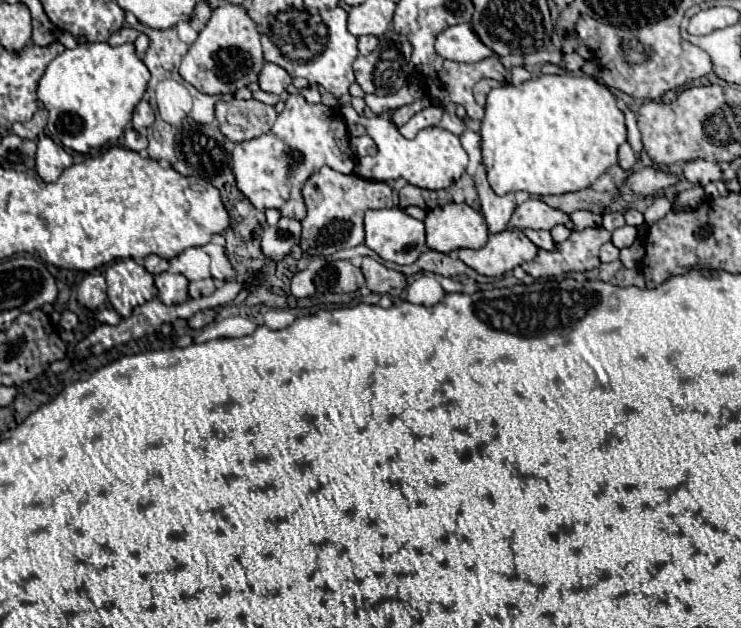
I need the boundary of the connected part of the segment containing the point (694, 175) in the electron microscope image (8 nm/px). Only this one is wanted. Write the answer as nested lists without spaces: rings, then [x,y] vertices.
[[[694,160],[684,166],[684,178],[690,180],[694,186],[706,186],[708,182],[722,180],[722,168],[716,162]]]

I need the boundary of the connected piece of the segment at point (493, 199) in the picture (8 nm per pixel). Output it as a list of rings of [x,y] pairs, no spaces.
[[[484,164],[478,166],[478,170],[474,174],[474,182],[476,182],[476,190],[478,190],[478,196],[480,196],[480,204],[482,204],[482,214],[488,222],[490,232],[506,230],[506,224],[508,224],[508,220],[510,220],[510,216],[516,208],[514,194],[506,194],[506,196],[494,194],[494,190],[488,184]]]

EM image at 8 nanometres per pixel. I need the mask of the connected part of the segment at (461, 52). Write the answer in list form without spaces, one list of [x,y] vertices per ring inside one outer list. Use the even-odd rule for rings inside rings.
[[[468,24],[446,28],[436,40],[436,50],[448,60],[470,64],[492,56],[492,50],[488,50],[488,46],[484,46],[484,42],[480,42],[480,38],[472,34],[472,26]]]

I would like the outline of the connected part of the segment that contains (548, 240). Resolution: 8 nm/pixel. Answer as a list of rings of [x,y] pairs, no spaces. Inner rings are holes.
[[[524,230],[524,234],[542,250],[552,250],[552,246],[556,246],[548,230]]]

